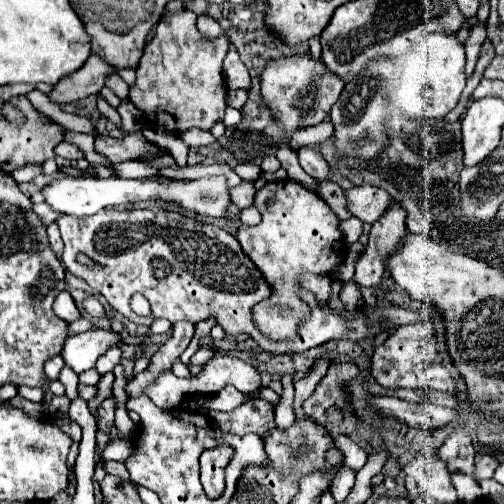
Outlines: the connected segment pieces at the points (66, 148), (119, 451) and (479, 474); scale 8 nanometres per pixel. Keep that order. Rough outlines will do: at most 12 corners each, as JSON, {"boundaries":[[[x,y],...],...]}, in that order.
{"boundaries":[[[69,142],[57,144],[55,154],[67,160],[83,158],[83,152]],[[109,440],[105,458],[125,462],[131,452],[127,440]],[[485,452],[475,456],[475,480],[491,478],[497,462]]]}

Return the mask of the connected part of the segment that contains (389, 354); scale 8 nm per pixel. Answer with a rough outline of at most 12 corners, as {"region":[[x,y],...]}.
{"region":[[429,322],[394,329],[371,368],[385,388],[449,390]]}

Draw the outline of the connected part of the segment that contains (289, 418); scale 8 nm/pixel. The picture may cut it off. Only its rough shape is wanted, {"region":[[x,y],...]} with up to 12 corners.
{"region":[[291,375],[281,379],[283,392],[275,412],[279,430],[295,422],[294,385]]}

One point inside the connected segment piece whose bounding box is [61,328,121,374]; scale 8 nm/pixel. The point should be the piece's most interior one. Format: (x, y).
(81, 351)

